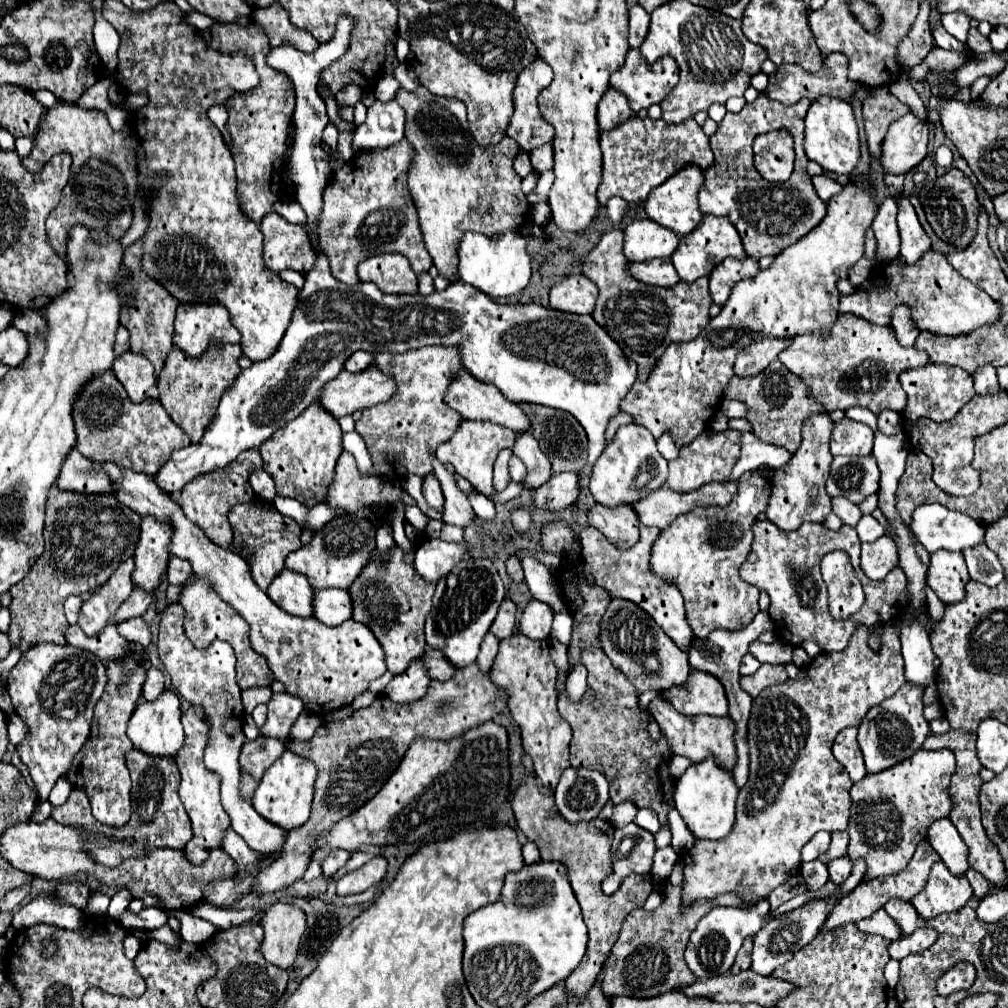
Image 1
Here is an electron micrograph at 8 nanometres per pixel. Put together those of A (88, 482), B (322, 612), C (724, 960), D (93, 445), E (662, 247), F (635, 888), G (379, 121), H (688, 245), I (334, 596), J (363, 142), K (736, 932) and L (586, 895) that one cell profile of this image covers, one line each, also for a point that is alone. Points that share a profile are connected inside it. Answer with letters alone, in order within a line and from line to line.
A
B I
C K
D
E
F L
G J
H

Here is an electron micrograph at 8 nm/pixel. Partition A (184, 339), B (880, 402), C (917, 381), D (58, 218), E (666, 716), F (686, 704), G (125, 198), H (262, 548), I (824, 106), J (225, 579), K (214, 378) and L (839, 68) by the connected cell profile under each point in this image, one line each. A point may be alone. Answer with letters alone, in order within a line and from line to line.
A
B
C
D G
E
F
H
I
J
K
L

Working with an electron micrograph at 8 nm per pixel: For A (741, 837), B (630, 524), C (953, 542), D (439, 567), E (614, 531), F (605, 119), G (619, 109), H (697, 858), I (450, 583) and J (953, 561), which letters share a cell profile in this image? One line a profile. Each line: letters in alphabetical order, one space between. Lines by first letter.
A H
B E
C
D
F G
I
J

